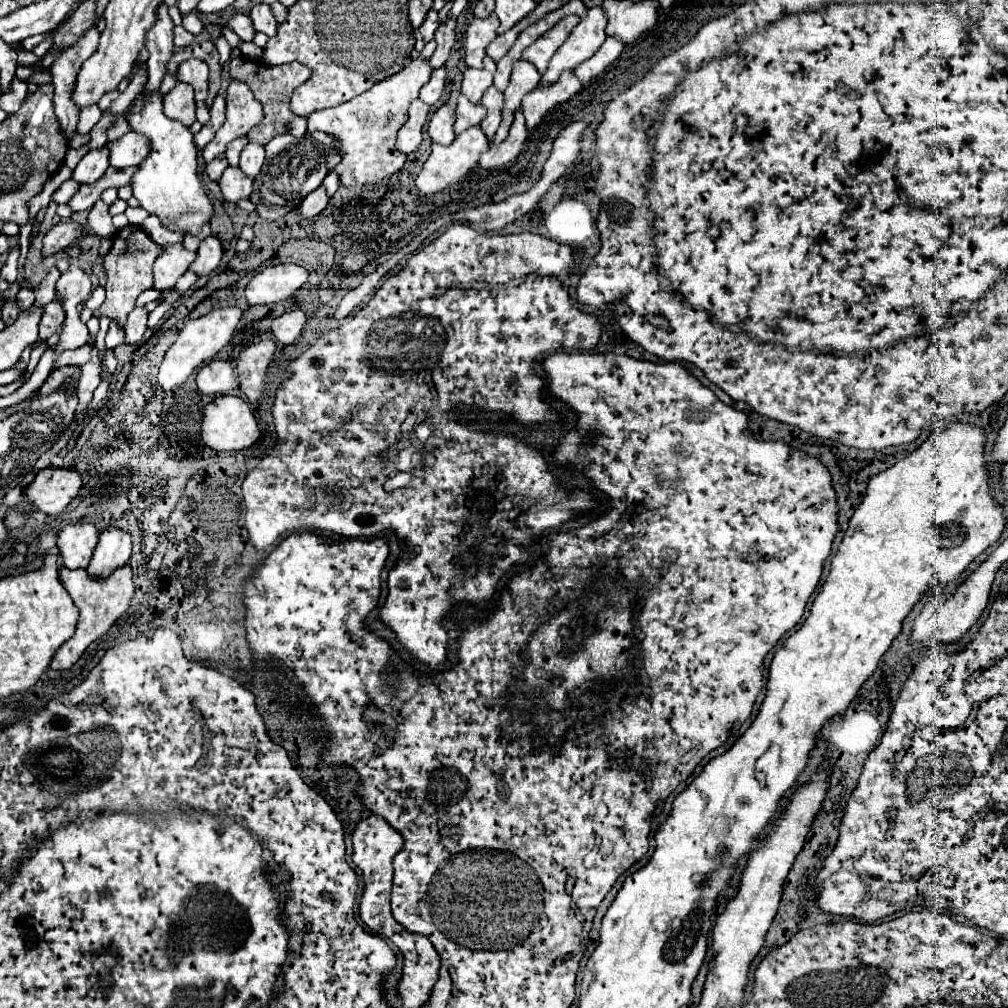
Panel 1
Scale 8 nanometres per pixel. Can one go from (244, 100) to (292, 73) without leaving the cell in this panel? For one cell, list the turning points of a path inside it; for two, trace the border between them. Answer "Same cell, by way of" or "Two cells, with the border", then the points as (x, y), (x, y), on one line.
Two cells, with the border (232, 79), (249, 85), (250, 91), (263, 107), (264, 118), (261, 124), (250, 129), (248, 136)

